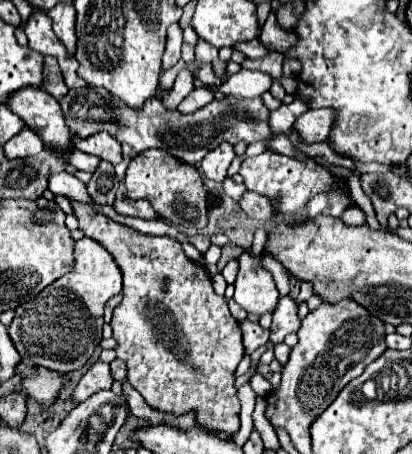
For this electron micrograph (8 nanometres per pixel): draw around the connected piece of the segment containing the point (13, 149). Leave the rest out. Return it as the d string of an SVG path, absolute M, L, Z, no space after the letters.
M24 127L18 135L14 135L14 139L10 139L4 145L4 153L8 159L30 157L30 155L38 155L42 151L42 147L44 147L42 137L34 131L30 131L30 127Z

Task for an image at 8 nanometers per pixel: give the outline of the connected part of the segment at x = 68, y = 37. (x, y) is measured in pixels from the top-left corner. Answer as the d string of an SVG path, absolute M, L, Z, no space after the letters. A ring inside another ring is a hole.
M58 3L58 7L54 7L54 11L48 11L48 15L54 21L52 23L54 33L64 43L66 51L70 55L74 55L76 53L76 33L74 33L76 11L74 11L74 5L70 5L70 3Z

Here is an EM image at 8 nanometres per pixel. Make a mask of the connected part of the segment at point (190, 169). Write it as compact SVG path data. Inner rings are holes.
M148 149L138 153L124 177L126 195L130 199L146 199L154 211L174 225L202 229L208 225L208 193L202 185L202 177L194 165L186 165L168 151Z

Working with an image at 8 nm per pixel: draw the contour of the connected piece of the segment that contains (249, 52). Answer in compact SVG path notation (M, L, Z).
M252 39L252 41L246 41L246 43L240 43L240 45L236 45L236 49L242 51L246 57L256 57L256 59L268 55L268 49L266 49L258 39Z

